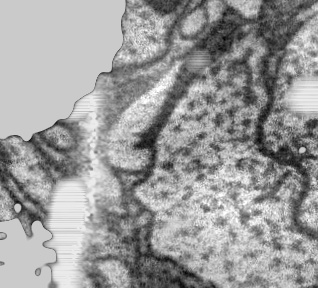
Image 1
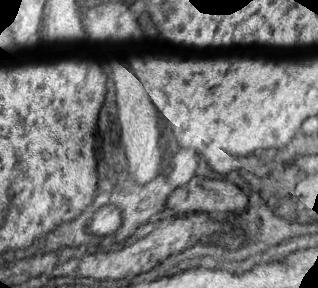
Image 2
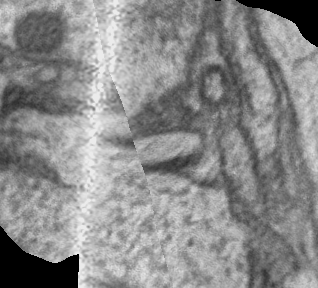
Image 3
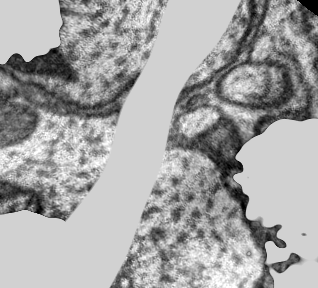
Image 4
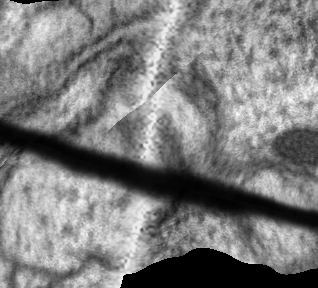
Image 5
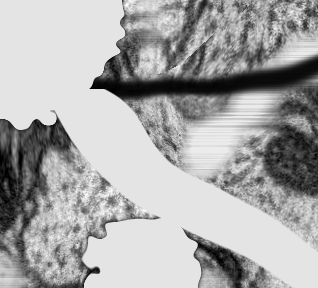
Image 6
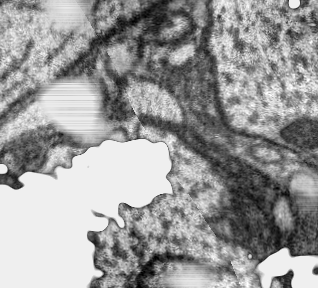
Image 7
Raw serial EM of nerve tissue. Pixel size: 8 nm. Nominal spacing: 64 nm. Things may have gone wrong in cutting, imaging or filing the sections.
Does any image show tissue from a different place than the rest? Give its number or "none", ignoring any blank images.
none

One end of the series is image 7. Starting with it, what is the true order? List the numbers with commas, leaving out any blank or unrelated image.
7, 1, 3, 2, 5, 6, 4

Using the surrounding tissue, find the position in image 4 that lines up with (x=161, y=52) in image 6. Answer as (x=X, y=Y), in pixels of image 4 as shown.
(x=242, y=68)

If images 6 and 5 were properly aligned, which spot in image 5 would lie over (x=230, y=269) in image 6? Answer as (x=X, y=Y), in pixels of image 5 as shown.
(x=234, y=222)

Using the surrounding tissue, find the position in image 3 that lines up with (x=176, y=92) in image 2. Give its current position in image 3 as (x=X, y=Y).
(x=158, y=200)

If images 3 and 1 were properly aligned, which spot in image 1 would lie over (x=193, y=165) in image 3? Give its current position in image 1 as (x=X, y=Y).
(x=137, y=153)

